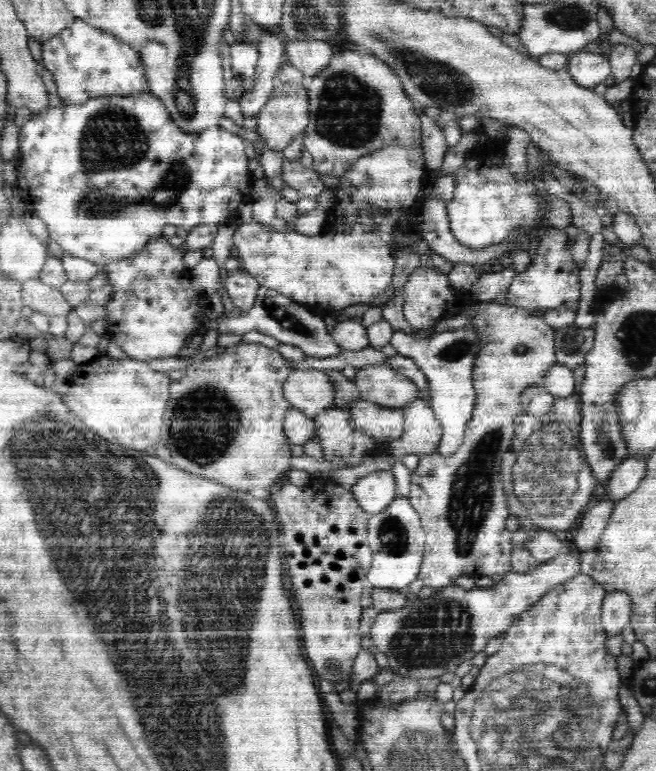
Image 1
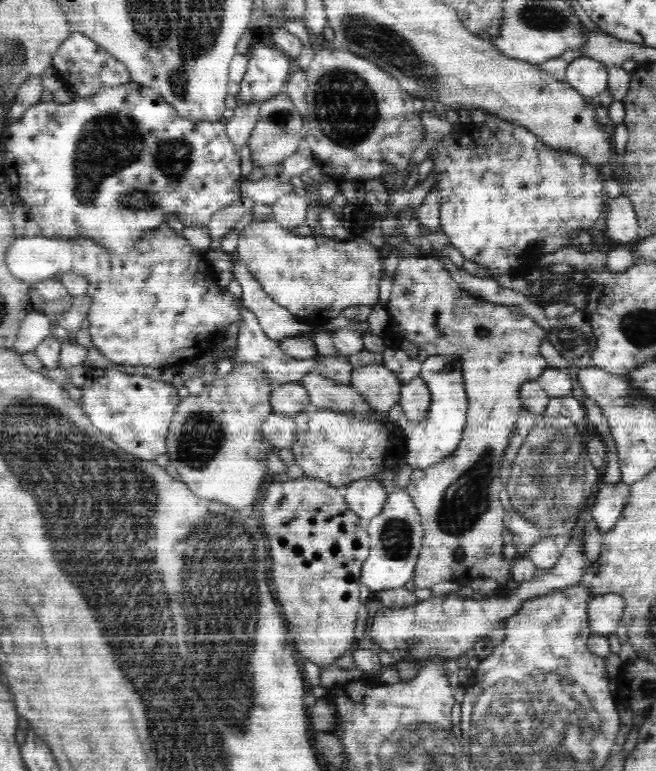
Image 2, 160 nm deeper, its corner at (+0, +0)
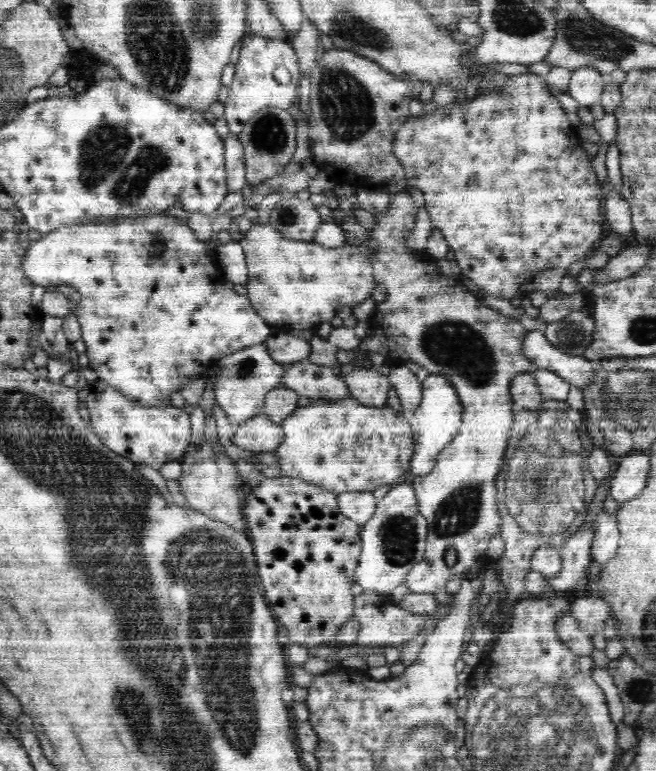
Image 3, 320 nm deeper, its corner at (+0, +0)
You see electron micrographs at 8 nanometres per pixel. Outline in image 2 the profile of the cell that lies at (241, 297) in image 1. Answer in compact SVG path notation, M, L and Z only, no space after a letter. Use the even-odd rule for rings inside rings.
M240 300L240 320L239 333L237 337L237 347L235 348L235 354L231 359L233 364L254 364L265 369L268 372L269 380L272 380L273 386L280 384L286 384L286 382L297 382L304 375L312 372L317 367L317 355L312 358L296 359L288 356L280 347L277 341L270 339L266 336L266 333L262 331L259 320L255 314L252 314Z

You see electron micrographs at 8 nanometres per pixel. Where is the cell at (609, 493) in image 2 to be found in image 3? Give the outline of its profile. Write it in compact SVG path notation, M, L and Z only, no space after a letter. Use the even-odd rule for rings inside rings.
M600 512L590 524L594 527L594 540L592 542L591 556L594 562L604 565L612 560L618 548L618 534L616 517Z

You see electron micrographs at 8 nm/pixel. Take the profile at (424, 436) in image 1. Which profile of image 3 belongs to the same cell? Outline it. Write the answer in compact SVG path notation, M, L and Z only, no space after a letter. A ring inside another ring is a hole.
M398 366L388 370L391 388L396 390L401 405L406 413L414 410L421 401L422 383L418 382L416 375L405 366Z

